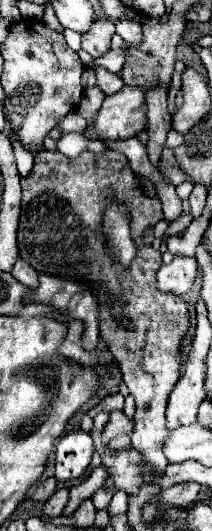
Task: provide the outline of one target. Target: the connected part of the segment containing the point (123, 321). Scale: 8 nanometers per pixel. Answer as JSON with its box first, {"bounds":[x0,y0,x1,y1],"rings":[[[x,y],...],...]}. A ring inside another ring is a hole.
{"bounds":[19,150,189,472],"rings":[[[41,150],[41,154],[34,159],[33,170],[29,178],[21,180],[23,200],[21,200],[21,220],[19,220],[19,256],[27,260],[39,274],[53,274],[59,278],[71,278],[81,284],[89,284],[91,292],[97,296],[99,302],[99,330],[101,338],[111,346],[111,352],[119,360],[119,368],[123,374],[123,382],[129,386],[131,394],[137,402],[135,412],[135,430],[131,436],[133,448],[139,450],[145,462],[155,468],[157,472],[165,470],[169,464],[163,456],[163,440],[167,438],[165,428],[165,408],[167,398],[173,386],[179,382],[181,376],[181,342],[189,328],[189,306],[181,296],[163,294],[157,290],[157,268],[161,266],[161,252],[155,250],[151,244],[143,242],[143,234],[147,228],[153,228],[157,222],[163,220],[161,200],[143,196],[141,186],[137,184],[133,170],[125,154],[121,152],[103,152],[93,154],[85,151],[74,159],[65,158],[61,152]],[[111,202],[125,204],[131,222],[131,238],[135,238],[137,254],[133,262],[123,268],[117,262],[117,256],[107,252],[105,234],[103,234],[103,212],[95,212],[101,206],[109,206]]]}

